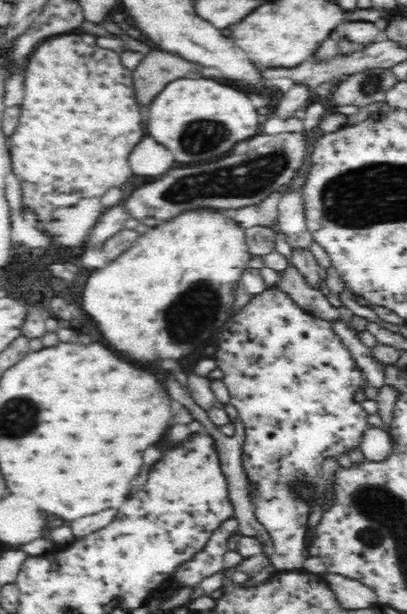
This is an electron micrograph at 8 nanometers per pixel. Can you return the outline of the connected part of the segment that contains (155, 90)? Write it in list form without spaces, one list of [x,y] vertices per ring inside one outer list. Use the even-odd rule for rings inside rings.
[[[151,52],[143,58],[143,62],[133,70],[135,80],[135,96],[139,104],[147,106],[169,82],[177,78],[185,78],[191,72],[199,72],[195,64],[187,64],[187,60],[179,56],[171,56],[167,52]],[[153,96],[153,98],[143,98]]]

